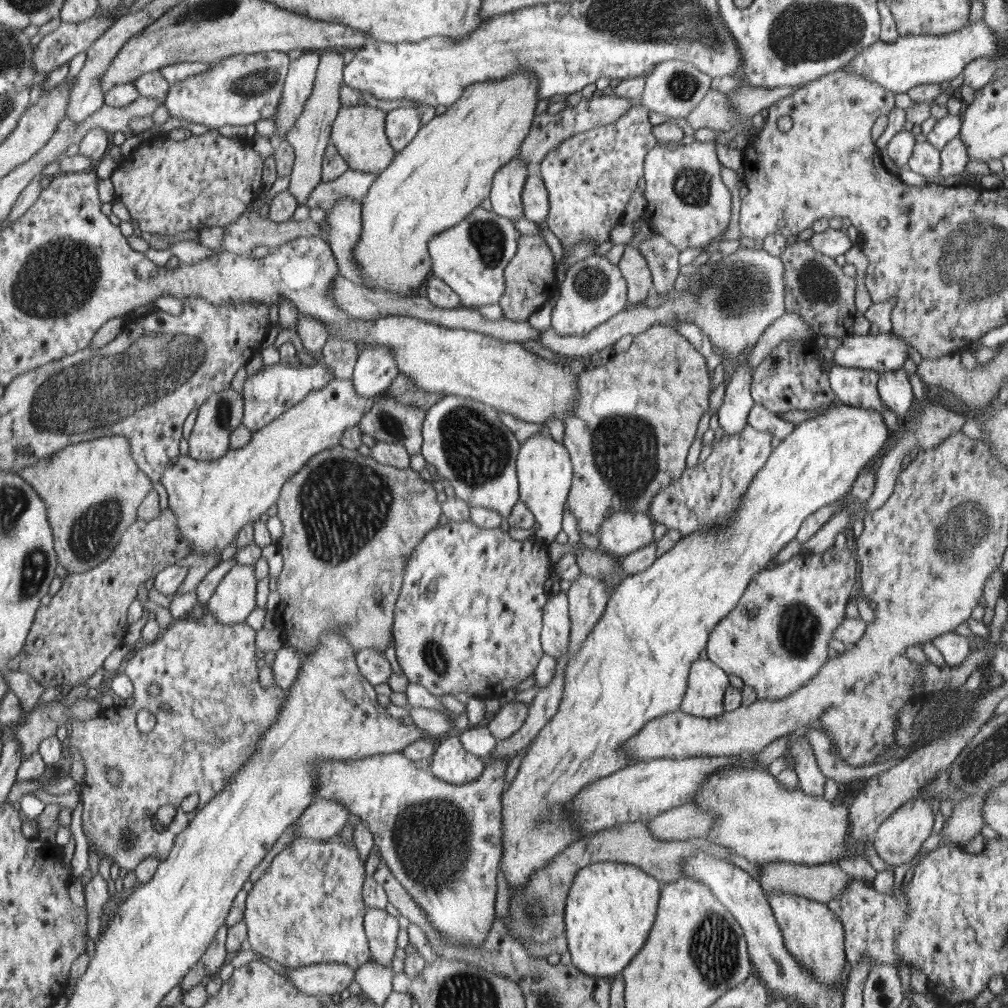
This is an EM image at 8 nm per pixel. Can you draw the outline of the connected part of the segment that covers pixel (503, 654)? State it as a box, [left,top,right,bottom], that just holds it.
[394,520,548,698]

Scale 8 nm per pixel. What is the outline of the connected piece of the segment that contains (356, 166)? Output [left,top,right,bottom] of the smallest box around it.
[331,103,394,175]

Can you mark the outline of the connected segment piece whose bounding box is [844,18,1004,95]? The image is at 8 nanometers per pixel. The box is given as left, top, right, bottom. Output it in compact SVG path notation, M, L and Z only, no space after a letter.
M980 18L968 22L961 30L942 36L920 35L899 36L894 42L876 41L864 48L858 56L854 56L844 67L858 75L877 82L878 85L896 94L904 94L914 86L924 84L948 85L965 66L976 58L992 57L1004 50L1004 45L996 39L996 35Z

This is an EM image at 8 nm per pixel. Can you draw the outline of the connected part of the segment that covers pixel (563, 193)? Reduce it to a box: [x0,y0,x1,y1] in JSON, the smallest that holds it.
[535,98,662,250]

